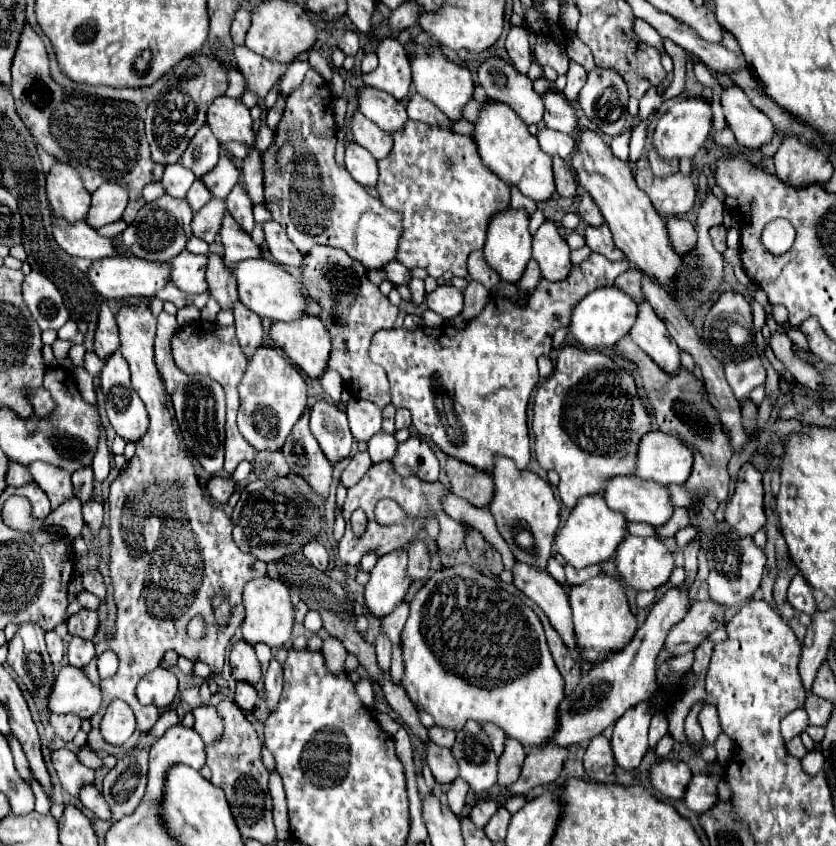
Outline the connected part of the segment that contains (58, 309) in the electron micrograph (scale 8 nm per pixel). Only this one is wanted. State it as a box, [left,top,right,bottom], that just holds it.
[24,272,70,330]

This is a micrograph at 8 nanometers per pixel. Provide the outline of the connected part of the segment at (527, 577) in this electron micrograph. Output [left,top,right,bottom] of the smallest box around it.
[512,560,578,660]

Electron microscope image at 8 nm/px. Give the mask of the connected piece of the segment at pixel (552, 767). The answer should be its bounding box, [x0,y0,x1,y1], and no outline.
[506,746,570,794]

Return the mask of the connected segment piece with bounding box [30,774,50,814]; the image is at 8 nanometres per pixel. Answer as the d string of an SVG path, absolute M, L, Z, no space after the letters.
M30 774L30 788L36 794L36 812L40 814L48 814L50 812L50 800L48 794L44 792L44 788L40 786L38 780L34 780L34 774Z

